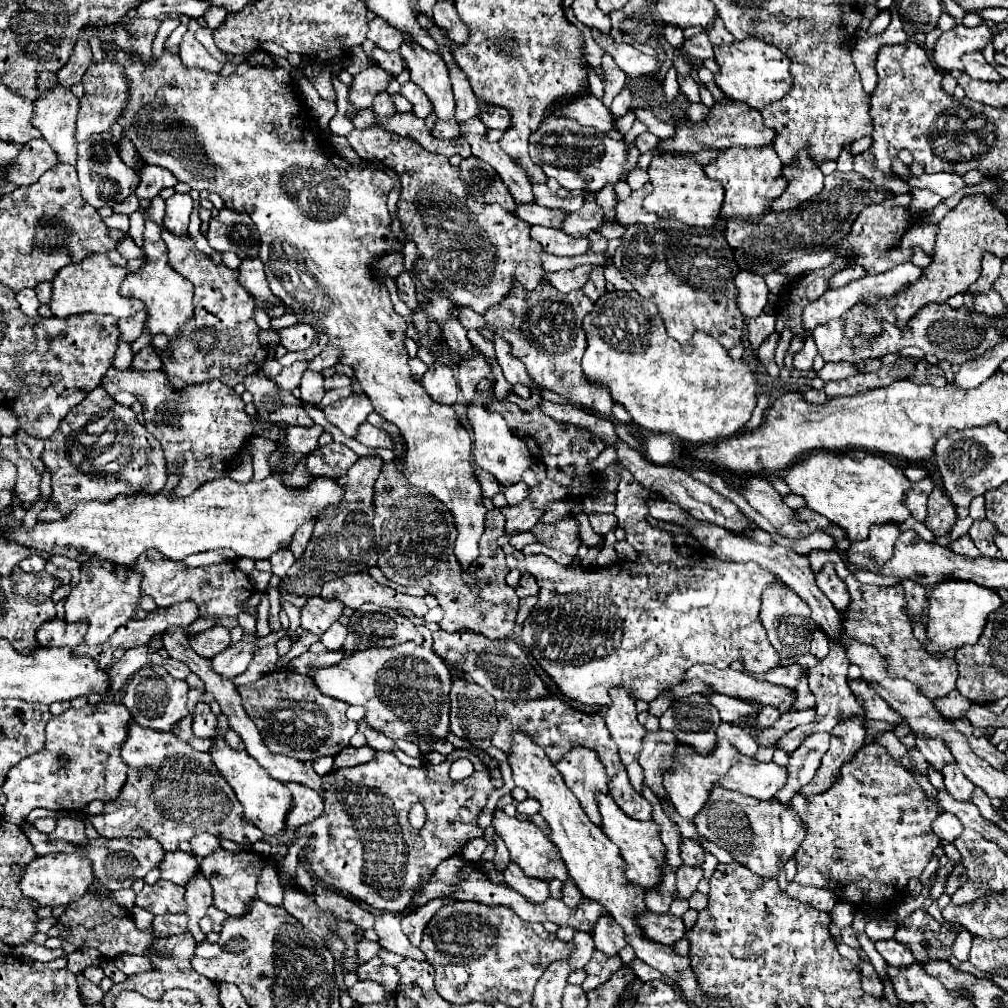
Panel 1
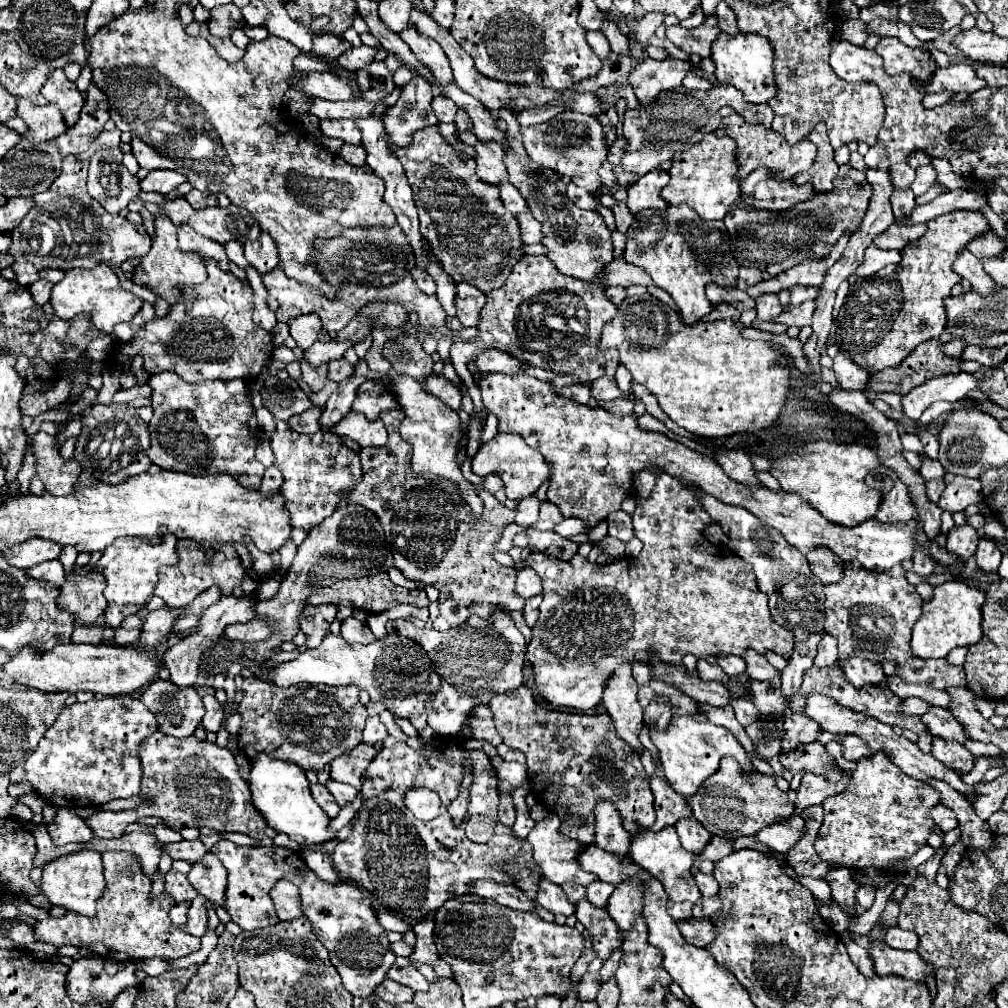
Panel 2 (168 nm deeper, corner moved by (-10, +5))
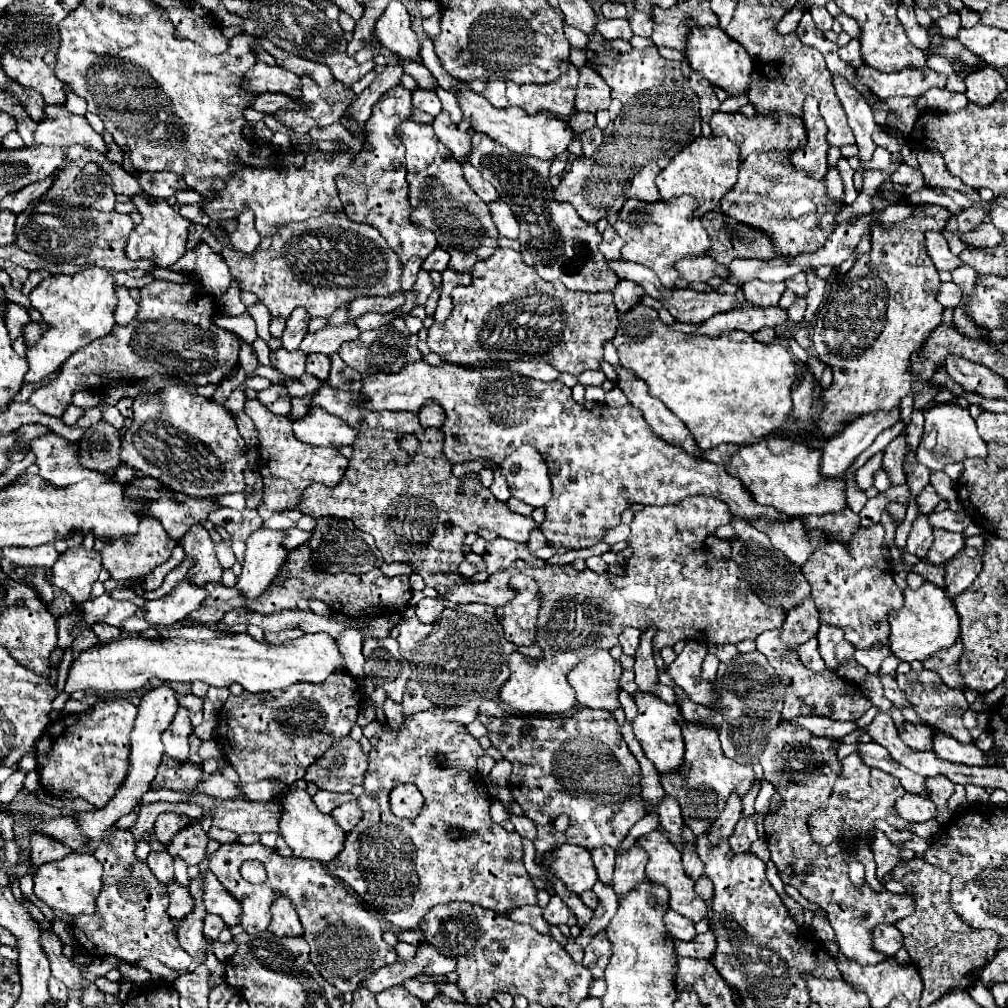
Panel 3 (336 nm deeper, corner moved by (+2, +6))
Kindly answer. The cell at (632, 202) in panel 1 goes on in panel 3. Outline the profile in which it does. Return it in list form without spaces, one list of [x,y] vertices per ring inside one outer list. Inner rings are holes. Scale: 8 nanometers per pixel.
[[[650,162],[642,167],[634,175],[632,187],[630,187],[630,191],[628,191],[626,197],[640,199],[640,201],[648,201],[648,203],[660,201],[660,193],[658,193],[658,187],[656,187],[656,177],[660,175],[660,171],[662,169],[656,165],[656,162]]]

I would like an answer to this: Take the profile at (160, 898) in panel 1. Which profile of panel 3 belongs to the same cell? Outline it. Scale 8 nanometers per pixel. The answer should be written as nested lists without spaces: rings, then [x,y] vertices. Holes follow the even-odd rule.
[[[152,851],[146,859],[148,867],[152,869],[152,873],[156,875],[158,881],[168,883],[170,879],[174,879],[174,869],[172,869],[172,857],[168,851]]]

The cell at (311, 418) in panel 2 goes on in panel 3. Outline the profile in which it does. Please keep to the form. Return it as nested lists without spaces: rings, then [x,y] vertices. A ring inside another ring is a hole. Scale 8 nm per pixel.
[[[328,383],[314,397],[312,407],[336,413],[344,423],[358,429],[358,439],[352,443],[354,453],[340,485],[308,485],[300,497],[298,511],[312,517],[350,519],[360,531],[376,539],[386,563],[408,561],[428,585],[444,585],[446,589],[454,585],[450,585],[446,575],[438,569],[458,569],[458,561],[464,559],[462,541],[466,533],[480,531],[480,525],[524,523],[528,541],[538,523],[532,517],[512,515],[512,511],[496,501],[480,483],[478,473],[454,477],[452,465],[442,453],[444,435],[440,429],[424,429],[416,413],[366,411],[360,407],[360,399],[360,393],[336,391]],[[408,433],[420,441],[416,455],[408,455],[398,445],[398,439]]]

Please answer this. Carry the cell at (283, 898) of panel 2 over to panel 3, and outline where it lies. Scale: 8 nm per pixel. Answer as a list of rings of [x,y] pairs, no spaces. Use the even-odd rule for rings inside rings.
[[[278,897],[272,905],[272,923],[268,931],[276,937],[302,937],[302,925],[292,909],[292,903],[284,897]]]

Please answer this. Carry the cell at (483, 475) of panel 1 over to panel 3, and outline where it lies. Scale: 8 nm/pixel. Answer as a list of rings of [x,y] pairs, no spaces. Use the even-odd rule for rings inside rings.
[[[496,249],[492,257],[478,261],[472,267],[472,283],[468,287],[454,287],[452,305],[448,319],[428,329],[430,351],[438,353],[444,361],[470,361],[474,349],[468,345],[486,345],[486,359],[492,361],[546,361],[560,373],[568,373],[568,363],[586,363],[586,369],[600,369],[602,343],[612,339],[618,329],[612,293],[576,293],[560,285],[560,281],[544,281],[514,249]],[[448,345],[456,345],[456,349],[452,351]]]

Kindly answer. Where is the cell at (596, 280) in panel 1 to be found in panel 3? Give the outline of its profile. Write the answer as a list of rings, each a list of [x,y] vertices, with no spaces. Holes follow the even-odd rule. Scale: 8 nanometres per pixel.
[[[622,279],[620,285],[616,285],[616,289],[614,289],[614,301],[616,301],[618,313],[624,315],[626,311],[634,309],[644,295],[646,293],[644,293],[644,289],[640,285],[634,285],[634,281]]]

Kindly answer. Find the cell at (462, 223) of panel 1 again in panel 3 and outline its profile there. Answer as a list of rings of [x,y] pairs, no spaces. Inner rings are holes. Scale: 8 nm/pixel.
[[[404,121],[398,125],[396,135],[406,147],[406,181],[410,185],[410,203],[414,209],[412,223],[436,233],[438,245],[444,245],[444,249],[452,253],[450,267],[470,271],[476,261],[488,259],[498,247],[498,231],[488,205],[472,193],[462,177],[462,165],[440,145],[432,125]]]

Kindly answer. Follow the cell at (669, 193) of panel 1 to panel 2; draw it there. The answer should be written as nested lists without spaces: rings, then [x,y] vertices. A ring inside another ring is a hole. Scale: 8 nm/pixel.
[[[714,132],[704,134],[704,138],[690,150],[674,154],[672,166],[668,170],[670,182],[662,188],[660,196],[670,206],[688,204],[704,220],[722,220],[726,212],[740,198],[740,184],[736,182],[736,144],[728,136],[716,136]]]

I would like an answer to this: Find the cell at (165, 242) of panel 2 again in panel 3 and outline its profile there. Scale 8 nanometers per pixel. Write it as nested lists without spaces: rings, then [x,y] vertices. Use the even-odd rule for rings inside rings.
[[[136,193],[130,199],[132,199],[134,207],[138,209],[138,213],[142,215],[142,221],[130,233],[130,239],[128,239],[128,245],[126,245],[126,255],[130,259],[152,259],[160,267],[170,267],[172,263],[176,263],[186,253],[190,219],[182,217],[180,213],[176,213],[168,205],[166,199],[148,197],[146,193]]]

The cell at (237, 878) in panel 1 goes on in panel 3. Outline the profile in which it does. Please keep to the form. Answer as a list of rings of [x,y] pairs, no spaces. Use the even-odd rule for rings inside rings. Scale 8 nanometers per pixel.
[[[228,843],[220,845],[220,849],[210,857],[210,871],[218,877],[218,881],[242,903],[242,927],[246,933],[256,935],[266,931],[270,925],[270,905],[274,903],[276,895],[288,897],[300,917],[304,927],[304,939],[310,945],[310,961],[322,973],[322,977],[332,983],[340,993],[356,991],[358,983],[368,977],[368,973],[402,961],[396,949],[382,939],[382,925],[378,917],[360,903],[350,891],[346,891],[342,881],[336,881],[324,865],[318,861],[300,861],[298,857],[280,857],[276,849],[264,847],[262,843],[242,845],[242,843]],[[246,859],[256,859],[264,863],[268,879],[260,885],[252,885],[242,879],[240,865]]]

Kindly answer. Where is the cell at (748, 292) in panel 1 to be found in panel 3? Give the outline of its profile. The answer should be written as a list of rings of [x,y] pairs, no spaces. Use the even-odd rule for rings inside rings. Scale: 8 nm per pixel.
[[[710,255],[686,257],[676,261],[676,269],[684,281],[708,281],[712,277],[726,277],[728,269]]]

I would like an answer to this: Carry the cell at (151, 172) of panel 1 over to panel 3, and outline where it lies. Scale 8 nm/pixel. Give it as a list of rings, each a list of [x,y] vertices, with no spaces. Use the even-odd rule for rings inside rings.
[[[158,171],[158,173],[140,173],[138,177],[140,187],[152,195],[152,197],[162,197],[168,199],[172,197],[176,191],[188,189],[188,185],[184,183],[184,179],[178,173],[172,171]]]

